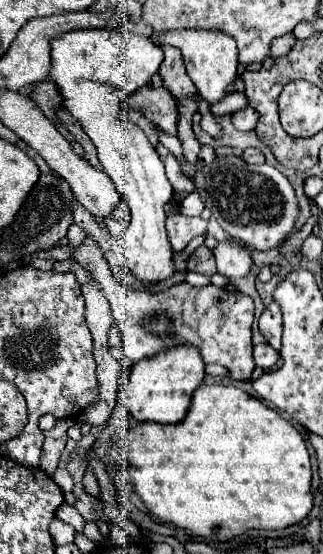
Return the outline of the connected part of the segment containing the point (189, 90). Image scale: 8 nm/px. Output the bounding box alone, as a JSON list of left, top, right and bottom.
[158,46,198,98]

